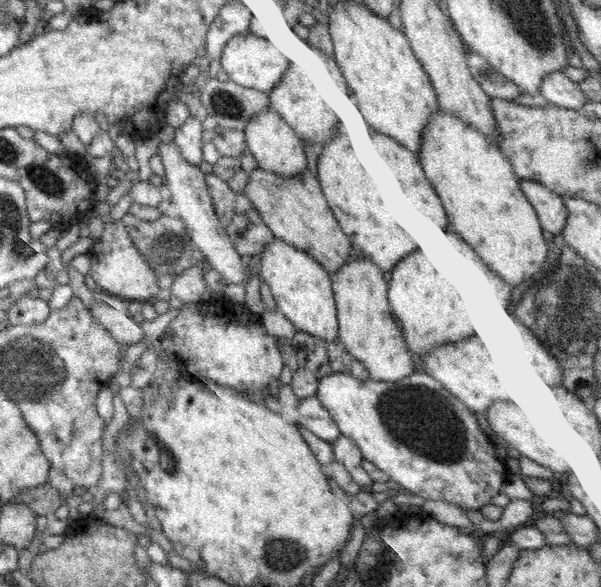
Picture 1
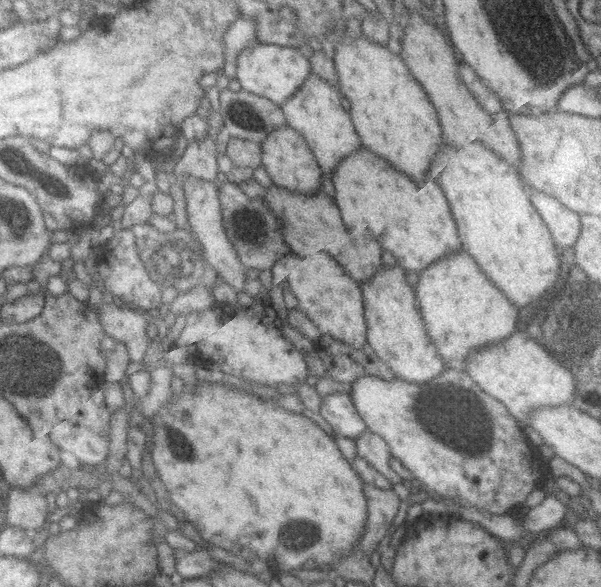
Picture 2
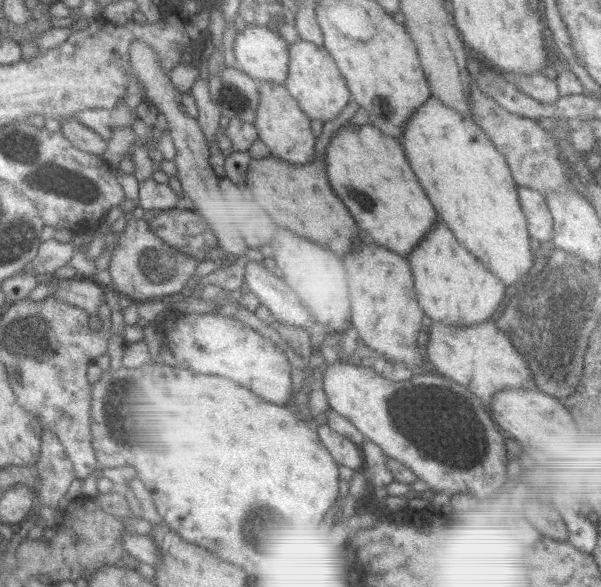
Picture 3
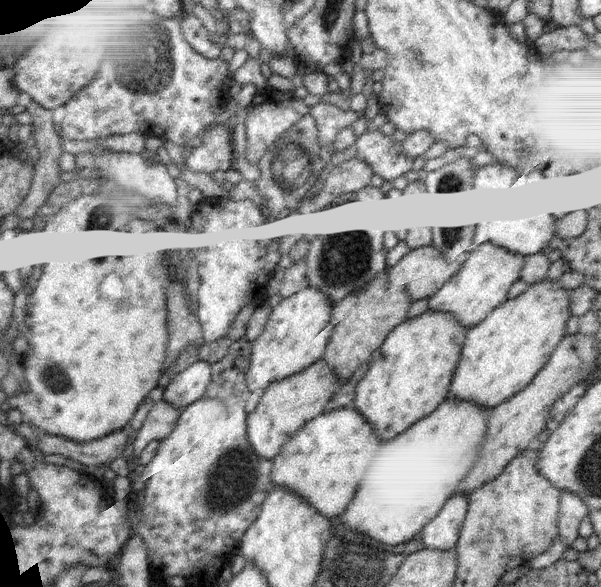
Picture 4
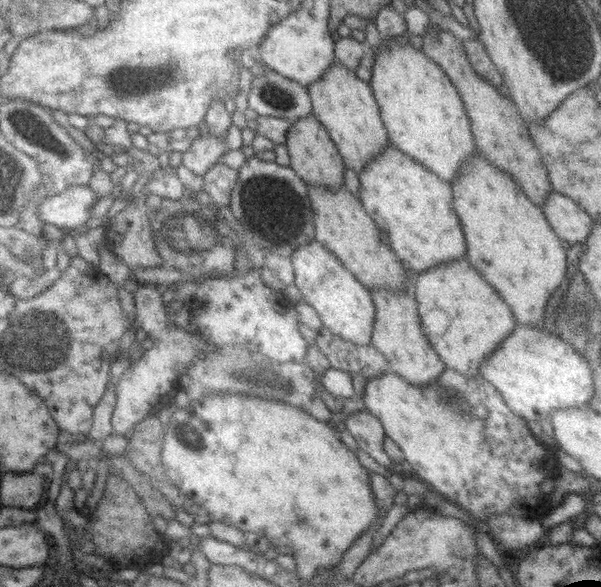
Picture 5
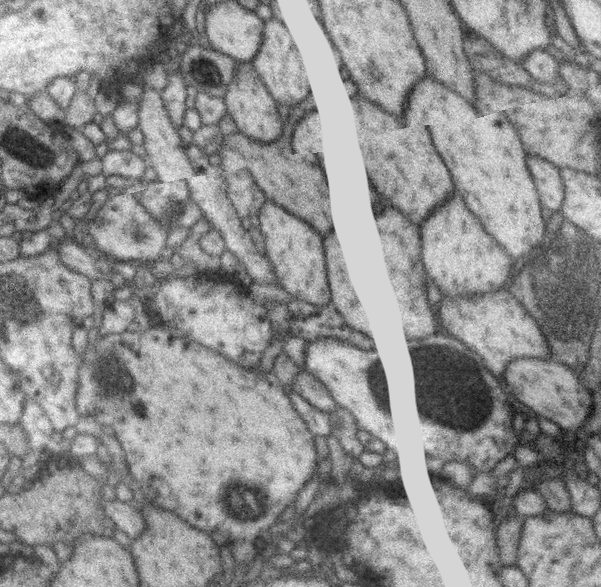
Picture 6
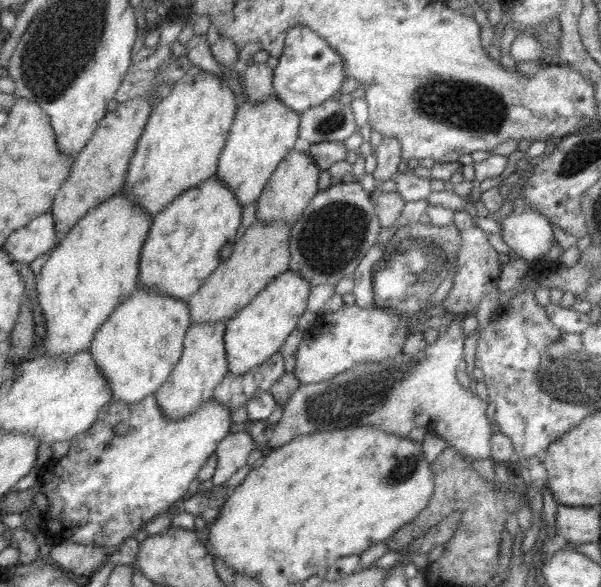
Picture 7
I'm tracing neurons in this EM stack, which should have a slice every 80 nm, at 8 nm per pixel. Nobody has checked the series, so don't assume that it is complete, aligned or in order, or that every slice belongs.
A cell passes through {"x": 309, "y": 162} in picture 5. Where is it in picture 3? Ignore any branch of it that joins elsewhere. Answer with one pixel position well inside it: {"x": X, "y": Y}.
{"x": 281, "y": 126}

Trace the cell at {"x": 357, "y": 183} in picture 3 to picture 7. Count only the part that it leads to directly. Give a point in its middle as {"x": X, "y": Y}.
{"x": 183, "y": 248}

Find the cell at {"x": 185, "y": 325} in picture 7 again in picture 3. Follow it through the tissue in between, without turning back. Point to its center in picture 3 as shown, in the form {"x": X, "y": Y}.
{"x": 454, "y": 289}

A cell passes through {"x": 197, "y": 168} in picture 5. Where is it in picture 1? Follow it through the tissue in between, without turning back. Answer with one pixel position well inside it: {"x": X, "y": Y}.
{"x": 188, "y": 138}

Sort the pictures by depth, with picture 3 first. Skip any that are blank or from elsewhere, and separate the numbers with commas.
3, 6, 1, 2, 4, 5, 7

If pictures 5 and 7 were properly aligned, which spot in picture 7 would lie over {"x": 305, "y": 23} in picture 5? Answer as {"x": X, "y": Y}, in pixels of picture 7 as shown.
{"x": 307, "y": 46}

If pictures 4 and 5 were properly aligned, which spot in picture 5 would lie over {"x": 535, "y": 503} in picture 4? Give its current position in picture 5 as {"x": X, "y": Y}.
{"x": 573, "y": 122}

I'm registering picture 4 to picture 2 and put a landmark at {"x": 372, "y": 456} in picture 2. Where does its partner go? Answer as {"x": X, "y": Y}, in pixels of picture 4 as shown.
{"x": 153, "y": 424}

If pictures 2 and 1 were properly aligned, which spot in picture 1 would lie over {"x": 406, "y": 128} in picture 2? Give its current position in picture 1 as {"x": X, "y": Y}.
{"x": 409, "y": 111}

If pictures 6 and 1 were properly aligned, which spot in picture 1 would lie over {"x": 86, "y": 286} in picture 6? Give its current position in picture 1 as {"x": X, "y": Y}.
{"x": 107, "y": 341}

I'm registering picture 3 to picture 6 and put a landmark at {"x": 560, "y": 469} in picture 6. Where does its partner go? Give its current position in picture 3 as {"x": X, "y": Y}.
{"x": 562, "y": 504}

